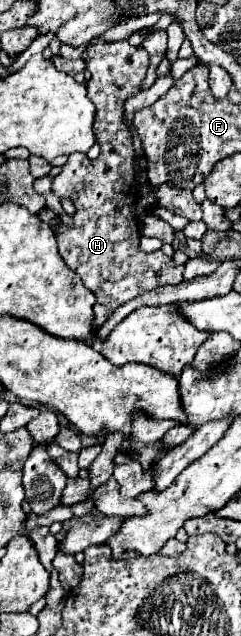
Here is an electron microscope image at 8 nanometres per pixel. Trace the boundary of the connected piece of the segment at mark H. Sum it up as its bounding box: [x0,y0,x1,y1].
[52,36,184,326]

